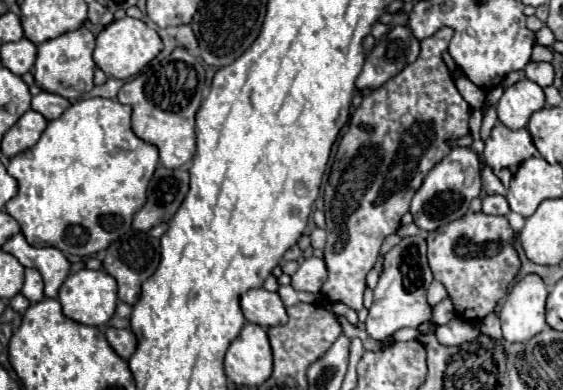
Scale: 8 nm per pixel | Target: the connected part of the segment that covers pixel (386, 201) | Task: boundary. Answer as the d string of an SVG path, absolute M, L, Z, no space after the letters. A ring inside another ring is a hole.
M441 27L435 35L421 41L421 53L417 61L409 63L395 79L387 81L383 87L375 89L363 103L355 109L349 119L347 133L341 137L335 161L331 165L331 173L325 189L325 219L327 219L327 245L325 265L327 265L327 281L321 287L321 295L331 303L343 303L349 309L363 309L363 291L367 287L365 277L377 261L381 243L387 235L395 233L401 225L403 213L409 211L409 203L423 183L429 169L439 163L449 147L445 145L447 137L465 137L469 133L469 103L459 95L447 65L441 59L441 53L447 49L453 37L451 27Z

